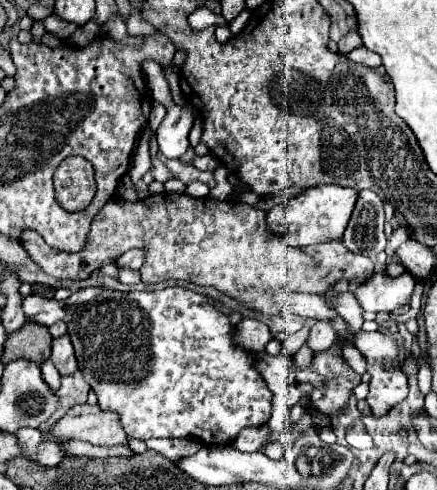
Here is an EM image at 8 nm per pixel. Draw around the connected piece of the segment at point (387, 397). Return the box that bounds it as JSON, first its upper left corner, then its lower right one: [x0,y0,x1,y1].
[355,332,407,416]

